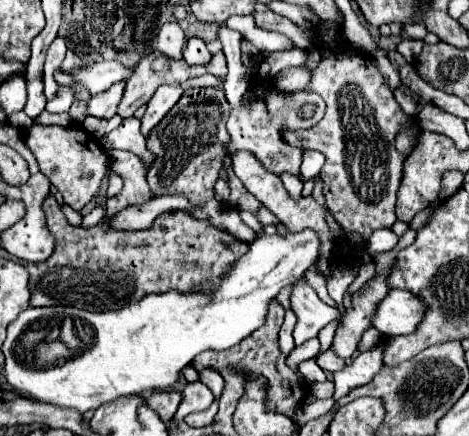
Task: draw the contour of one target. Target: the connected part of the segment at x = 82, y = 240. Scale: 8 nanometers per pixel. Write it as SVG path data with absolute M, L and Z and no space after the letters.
M54 194L46 196L44 206L46 226L54 236L54 252L46 262L24 262L16 260L18 264L28 270L30 274L30 306L74 306L88 312L108 312L114 308L122 308L124 304L132 304L134 300L142 300L142 296L152 292L190 292L190 288L210 288L210 284L218 284L224 272L248 252L248 244L236 240L224 230L210 226L206 220L196 220L188 212L170 212L162 214L150 230L144 232L112 232L104 230L102 226L94 228L78 228L72 226L58 208Z

